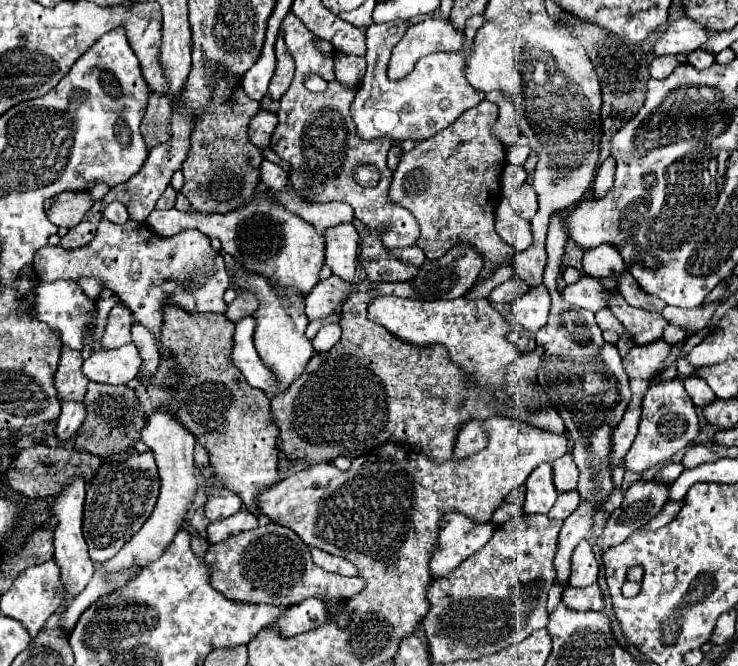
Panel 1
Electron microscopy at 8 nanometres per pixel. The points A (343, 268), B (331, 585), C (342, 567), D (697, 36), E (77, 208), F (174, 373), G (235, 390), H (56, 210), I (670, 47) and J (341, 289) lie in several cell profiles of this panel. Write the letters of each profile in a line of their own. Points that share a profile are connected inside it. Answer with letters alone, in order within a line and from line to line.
A
B
C
D I
E H
F G
J

